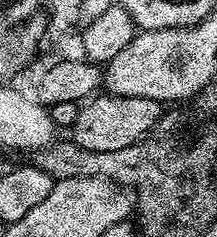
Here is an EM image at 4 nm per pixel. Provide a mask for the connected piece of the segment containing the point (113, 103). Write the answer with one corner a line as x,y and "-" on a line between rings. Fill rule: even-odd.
94,96
86,100
77,110
77,118
71,130
71,139
87,151
119,151
146,140
160,126
163,116
162,102
155,99
134,97

